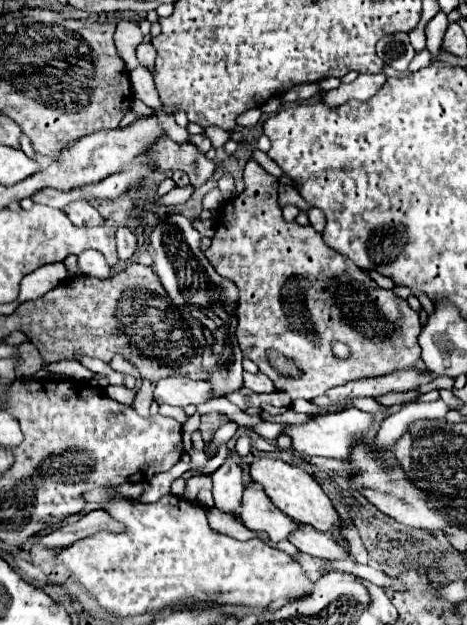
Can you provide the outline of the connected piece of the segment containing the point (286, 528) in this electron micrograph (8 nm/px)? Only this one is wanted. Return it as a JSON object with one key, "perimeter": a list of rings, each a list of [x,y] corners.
{"perimeter":[[[250,484],[244,488],[240,518],[246,528],[266,532],[272,544],[288,540],[292,532],[302,528],[302,524],[294,522],[290,516],[284,516],[284,512],[274,506],[258,484]]]}

